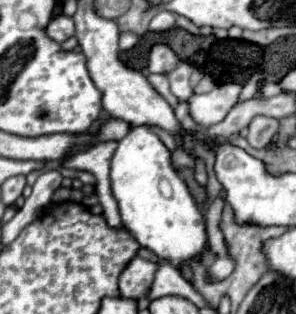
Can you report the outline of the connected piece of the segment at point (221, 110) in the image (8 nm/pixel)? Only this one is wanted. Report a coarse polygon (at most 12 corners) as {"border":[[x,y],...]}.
{"border":[[242,83],[216,85],[188,99],[190,117],[212,127],[236,105]]}

